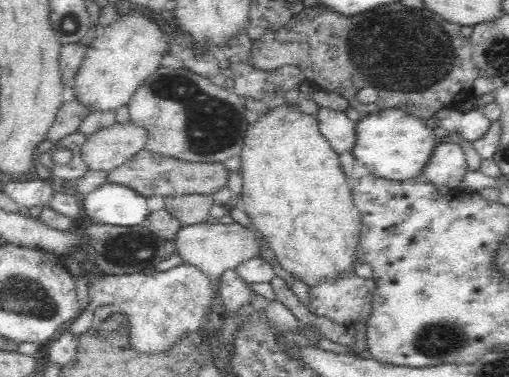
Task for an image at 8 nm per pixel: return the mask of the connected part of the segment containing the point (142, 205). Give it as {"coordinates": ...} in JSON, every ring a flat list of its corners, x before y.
{"coordinates":[[105,183,84,196,88,217,101,224,135,226,145,222,151,215,147,196,129,185]]}

